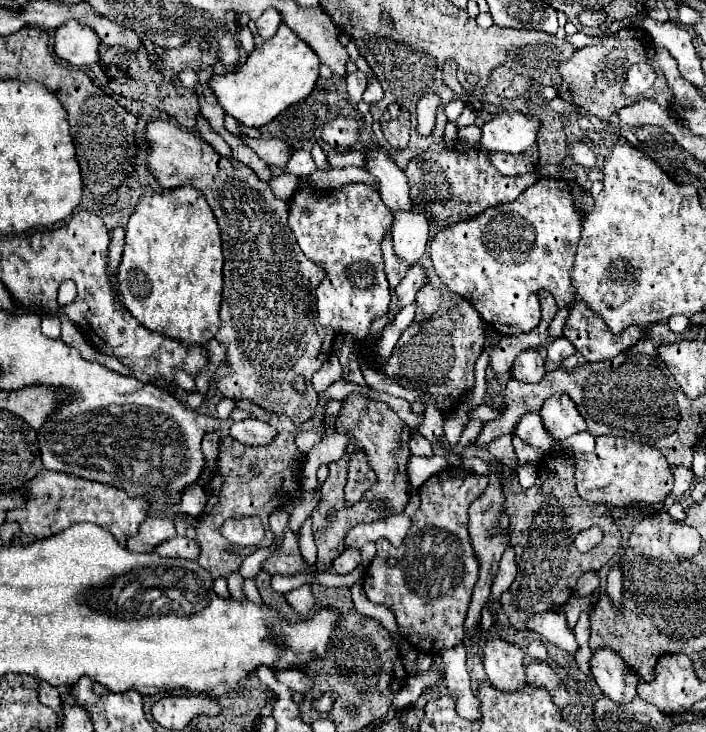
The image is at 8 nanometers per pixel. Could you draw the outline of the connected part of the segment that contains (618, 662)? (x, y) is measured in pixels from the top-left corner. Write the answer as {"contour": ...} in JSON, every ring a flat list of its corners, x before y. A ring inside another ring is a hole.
{"contour":[[598,650,592,654,590,670,604,696,616,704,628,704,636,698,638,676,632,676,624,660,614,650]]}

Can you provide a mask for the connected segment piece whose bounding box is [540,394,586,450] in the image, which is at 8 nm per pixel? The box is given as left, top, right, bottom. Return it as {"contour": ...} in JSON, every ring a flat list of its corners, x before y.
{"contour":[[562,394,548,398,540,410,540,416,542,416,544,426,556,440,554,450,560,450,558,444,564,438,586,430,586,422,580,416,580,412,576,410,576,404,568,396,562,396]]}

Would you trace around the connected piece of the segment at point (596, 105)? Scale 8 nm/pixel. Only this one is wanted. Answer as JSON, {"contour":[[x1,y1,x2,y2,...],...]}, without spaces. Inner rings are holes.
{"contour":[[632,26,632,28,622,28,616,32,616,36,610,36,606,42,596,44,596,46,586,46,580,48,558,66,558,72,562,76,562,84,558,88,558,96,576,102,582,110,586,110,592,116,598,116,600,120,608,120,612,114,616,114,620,108,632,104,634,100,624,96,622,84,626,78,626,72,630,70,632,64,638,62,650,62,654,58,654,42,650,34,644,28]]}

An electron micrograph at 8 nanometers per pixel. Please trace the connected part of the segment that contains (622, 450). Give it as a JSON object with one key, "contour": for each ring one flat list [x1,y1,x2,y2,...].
{"contour":[[598,436,596,448,592,454,576,454,576,488,578,494,590,504,606,504,620,510,626,510,638,502,644,504,662,504,672,492,672,472,666,458,660,450,644,446,640,442,616,438,616,436]]}

